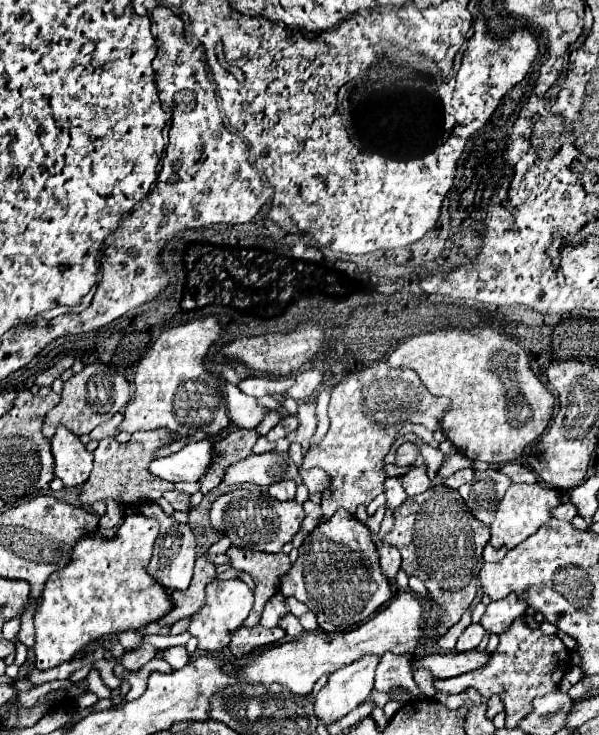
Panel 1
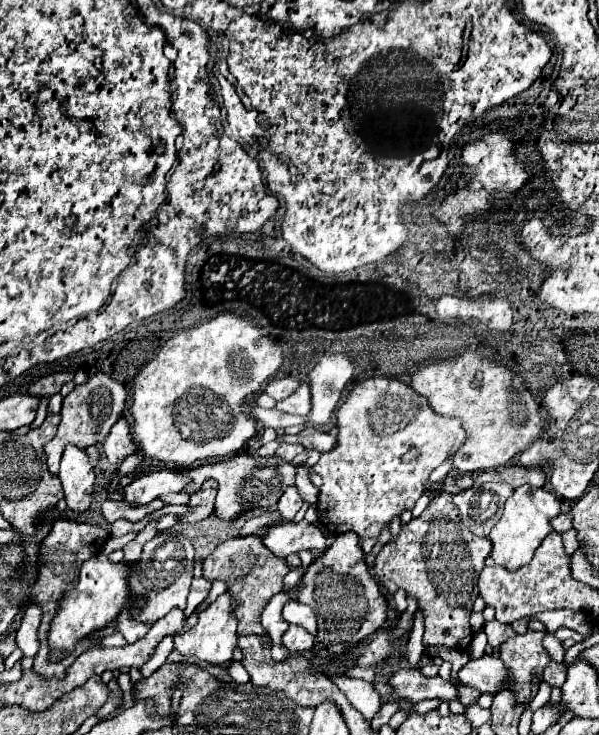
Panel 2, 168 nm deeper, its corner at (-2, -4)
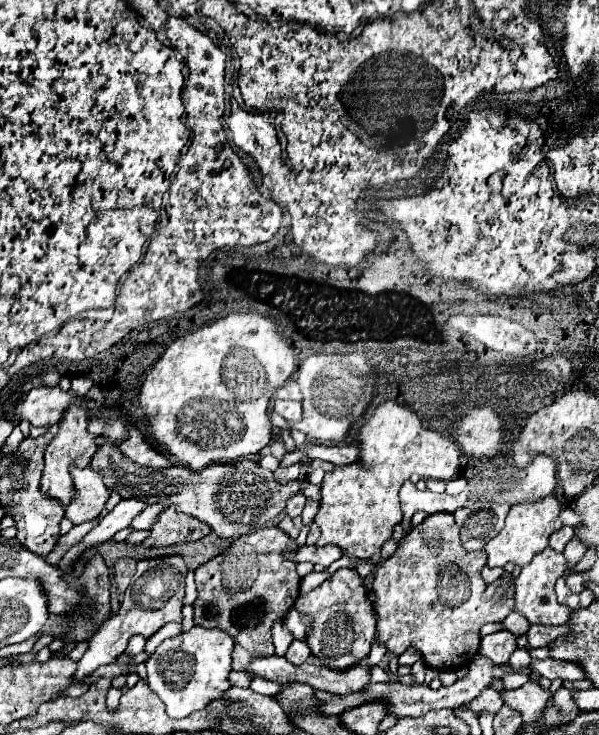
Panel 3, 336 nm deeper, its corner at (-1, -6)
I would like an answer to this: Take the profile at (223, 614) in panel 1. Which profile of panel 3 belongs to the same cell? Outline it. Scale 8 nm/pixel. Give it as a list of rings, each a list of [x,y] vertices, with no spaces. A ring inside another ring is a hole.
[[[192,627],[188,633],[180,633],[158,645],[156,653],[146,661],[148,687],[166,703],[168,717],[184,719],[208,707],[214,699],[226,699],[226,691],[232,687],[228,681],[232,647],[234,641],[228,633],[202,627]]]

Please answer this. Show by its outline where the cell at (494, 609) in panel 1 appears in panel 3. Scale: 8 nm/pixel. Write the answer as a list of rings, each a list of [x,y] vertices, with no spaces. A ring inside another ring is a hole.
[[[498,631],[498,633],[486,635],[482,637],[482,643],[480,643],[480,653],[498,665],[508,663],[514,649],[516,649],[516,637],[510,631]]]

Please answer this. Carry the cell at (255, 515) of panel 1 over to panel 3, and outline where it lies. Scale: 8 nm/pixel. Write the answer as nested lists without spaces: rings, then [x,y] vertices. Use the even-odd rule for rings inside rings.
[[[304,545],[304,547],[300,547],[296,553],[286,553],[286,557],[294,557],[296,563],[300,563],[300,561],[310,561],[310,563],[314,563],[314,565],[330,567],[336,559],[342,557],[342,551],[340,551],[340,549],[334,549],[332,545],[322,547],[322,549]]]

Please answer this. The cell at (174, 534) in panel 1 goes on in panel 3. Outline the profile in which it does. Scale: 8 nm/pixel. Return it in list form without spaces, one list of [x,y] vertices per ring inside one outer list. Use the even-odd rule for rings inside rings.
[[[162,557],[162,559],[142,559],[138,561],[136,573],[132,583],[124,595],[122,607],[116,615],[112,615],[100,631],[92,635],[88,641],[88,651],[78,661],[78,669],[74,671],[74,681],[82,681],[84,677],[92,675],[98,667],[114,663],[128,647],[130,637],[142,635],[152,637],[162,625],[166,623],[180,623],[182,621],[182,597],[184,597],[184,577],[186,577],[186,563],[182,557]]]

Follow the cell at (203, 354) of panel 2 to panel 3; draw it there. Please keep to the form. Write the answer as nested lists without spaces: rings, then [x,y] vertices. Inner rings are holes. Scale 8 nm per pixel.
[[[230,313],[176,339],[164,351],[142,385],[140,407],[152,423],[154,439],[184,465],[200,471],[210,463],[260,453],[272,441],[268,403],[294,369],[294,349],[268,317]]]

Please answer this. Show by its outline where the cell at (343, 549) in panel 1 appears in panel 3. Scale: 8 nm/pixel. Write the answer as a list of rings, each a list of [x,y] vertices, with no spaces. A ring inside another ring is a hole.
[[[338,569],[330,579],[326,579],[312,593],[300,595],[294,603],[302,615],[308,615],[312,621],[306,631],[306,643],[312,649],[314,657],[320,659],[322,667],[334,671],[346,671],[368,657],[374,633],[374,609],[366,597],[362,579],[354,569]]]

